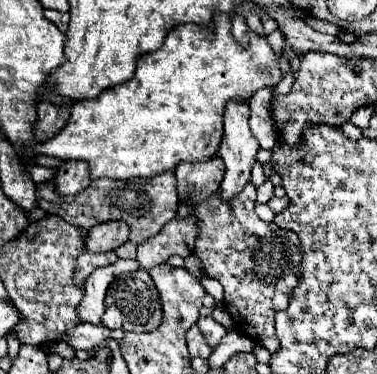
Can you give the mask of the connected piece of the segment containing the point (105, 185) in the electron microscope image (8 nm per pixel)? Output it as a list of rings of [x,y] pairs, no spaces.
[[[163,171],[149,179],[127,179],[127,181],[95,179],[85,191],[77,195],[69,195],[69,197],[59,197],[53,191],[51,183],[39,183],[37,193],[39,193],[37,195],[39,207],[43,207],[47,213],[55,213],[63,217],[67,223],[73,223],[85,229],[91,229],[97,223],[113,221],[113,219],[127,221],[131,227],[129,241],[137,245],[157,235],[163,229],[163,225],[169,223],[177,215],[177,205],[179,205],[173,171]]]

